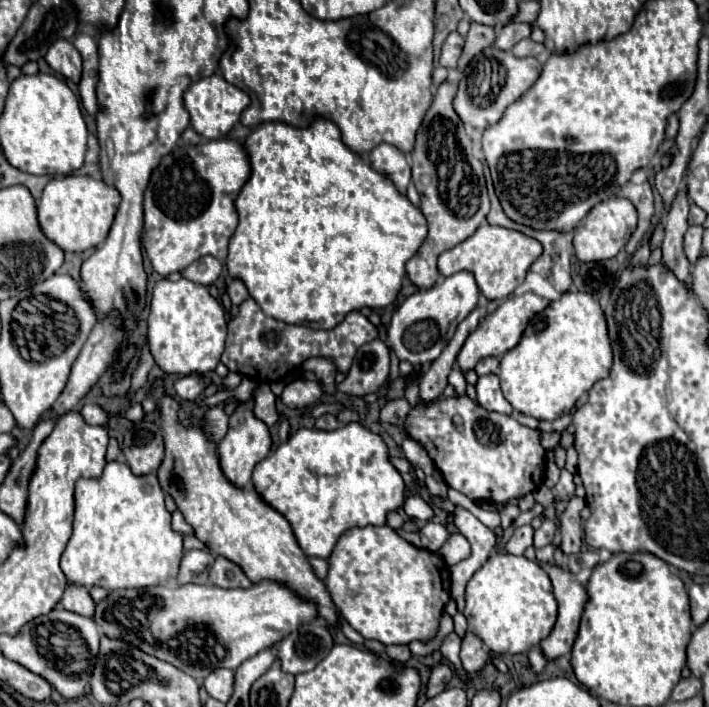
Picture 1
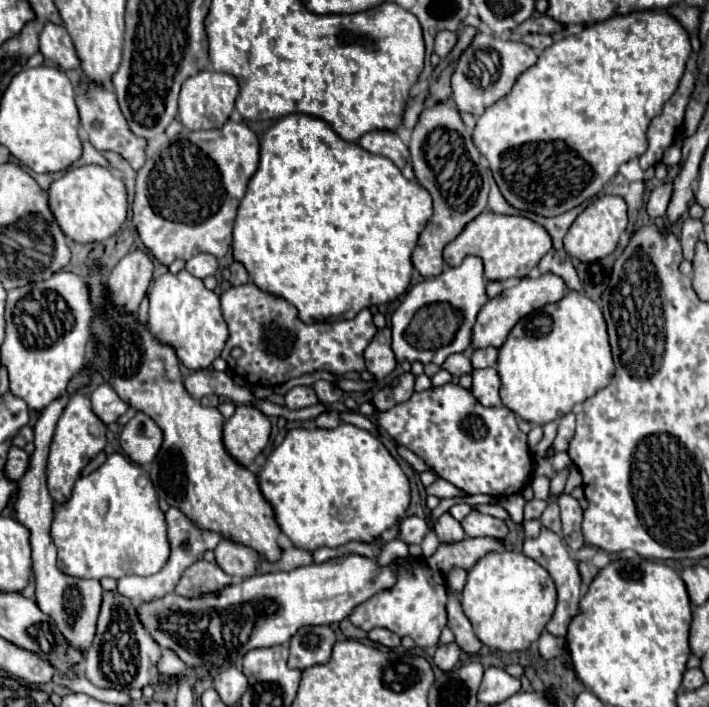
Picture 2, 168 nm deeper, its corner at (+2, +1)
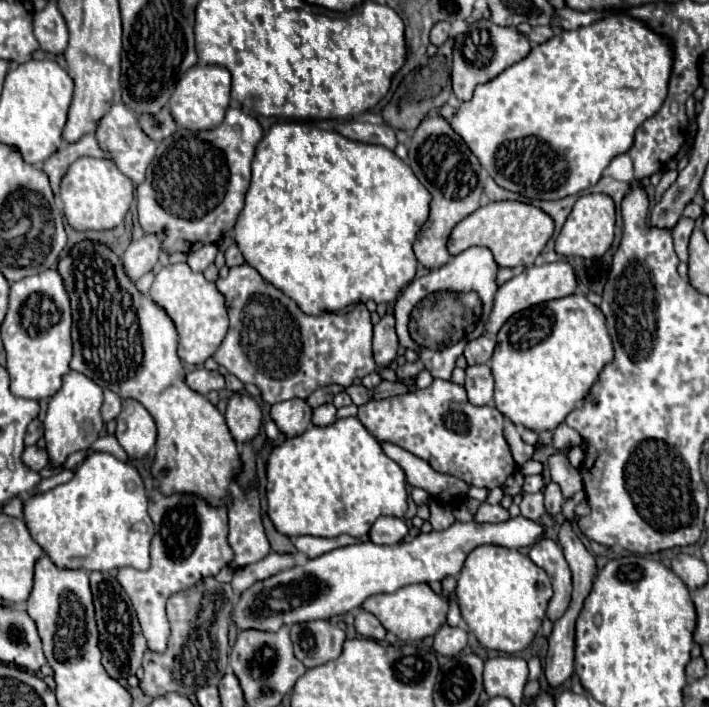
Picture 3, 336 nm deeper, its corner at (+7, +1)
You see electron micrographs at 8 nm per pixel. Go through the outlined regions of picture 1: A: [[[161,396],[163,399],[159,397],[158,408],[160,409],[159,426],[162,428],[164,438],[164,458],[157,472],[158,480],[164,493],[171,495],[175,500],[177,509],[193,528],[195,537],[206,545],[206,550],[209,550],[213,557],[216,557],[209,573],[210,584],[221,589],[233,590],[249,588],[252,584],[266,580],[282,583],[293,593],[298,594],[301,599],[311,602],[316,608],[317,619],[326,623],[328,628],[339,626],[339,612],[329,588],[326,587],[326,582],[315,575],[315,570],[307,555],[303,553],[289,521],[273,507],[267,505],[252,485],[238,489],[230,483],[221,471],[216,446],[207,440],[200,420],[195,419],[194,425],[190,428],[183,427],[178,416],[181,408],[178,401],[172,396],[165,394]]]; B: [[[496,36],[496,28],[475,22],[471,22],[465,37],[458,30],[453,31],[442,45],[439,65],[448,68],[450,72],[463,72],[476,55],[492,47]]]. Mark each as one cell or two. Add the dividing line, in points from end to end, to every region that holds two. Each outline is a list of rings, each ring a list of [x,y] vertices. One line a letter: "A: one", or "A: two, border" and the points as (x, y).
A: two, border (216, 557), (223, 556), (234, 562), (251, 584)
B: two, border (464, 37), (464, 45), (455, 67), (456, 70)

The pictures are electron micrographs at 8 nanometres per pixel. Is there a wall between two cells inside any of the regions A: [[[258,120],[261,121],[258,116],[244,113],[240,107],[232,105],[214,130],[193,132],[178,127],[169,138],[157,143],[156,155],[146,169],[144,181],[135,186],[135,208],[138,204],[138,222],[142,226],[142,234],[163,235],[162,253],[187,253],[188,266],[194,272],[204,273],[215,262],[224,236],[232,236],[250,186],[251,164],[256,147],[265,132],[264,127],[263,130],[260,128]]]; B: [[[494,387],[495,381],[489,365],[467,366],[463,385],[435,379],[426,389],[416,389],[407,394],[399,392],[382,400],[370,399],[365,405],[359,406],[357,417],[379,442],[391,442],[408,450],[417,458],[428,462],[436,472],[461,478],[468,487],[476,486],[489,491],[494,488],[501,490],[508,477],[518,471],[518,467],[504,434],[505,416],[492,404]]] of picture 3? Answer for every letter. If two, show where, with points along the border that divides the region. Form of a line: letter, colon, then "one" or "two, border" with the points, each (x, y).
A: two, border (219, 246), (212, 242), (199, 244), (187, 253)
B: two, border (463, 385), (467, 398), (474, 405), (491, 404)

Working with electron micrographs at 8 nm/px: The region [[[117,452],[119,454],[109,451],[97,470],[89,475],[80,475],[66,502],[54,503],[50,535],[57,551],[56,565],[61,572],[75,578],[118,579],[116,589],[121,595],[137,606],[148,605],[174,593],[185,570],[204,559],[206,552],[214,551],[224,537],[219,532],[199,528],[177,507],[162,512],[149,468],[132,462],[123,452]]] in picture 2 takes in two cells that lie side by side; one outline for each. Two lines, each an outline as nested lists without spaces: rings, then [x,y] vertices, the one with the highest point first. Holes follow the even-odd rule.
[[[108,452],[105,462],[89,475],[80,475],[72,487],[71,496],[64,503],[54,503],[50,535],[55,544],[56,565],[59,570],[75,578],[102,580],[123,575],[152,576],[168,559],[167,523],[164,521],[149,468],[132,462],[123,452]]]
[[[170,507],[164,512],[164,521],[167,523],[168,538],[168,559],[164,562],[163,568],[152,576],[123,575],[118,578],[117,591],[126,598],[131,599],[137,606],[148,605],[152,601],[158,601],[166,597],[166,594],[174,593],[179,579],[187,568],[195,565],[195,562],[204,559],[204,554],[208,551],[214,551],[221,539],[224,538],[219,532],[205,530],[195,525],[193,520],[183,514],[177,507]]]

